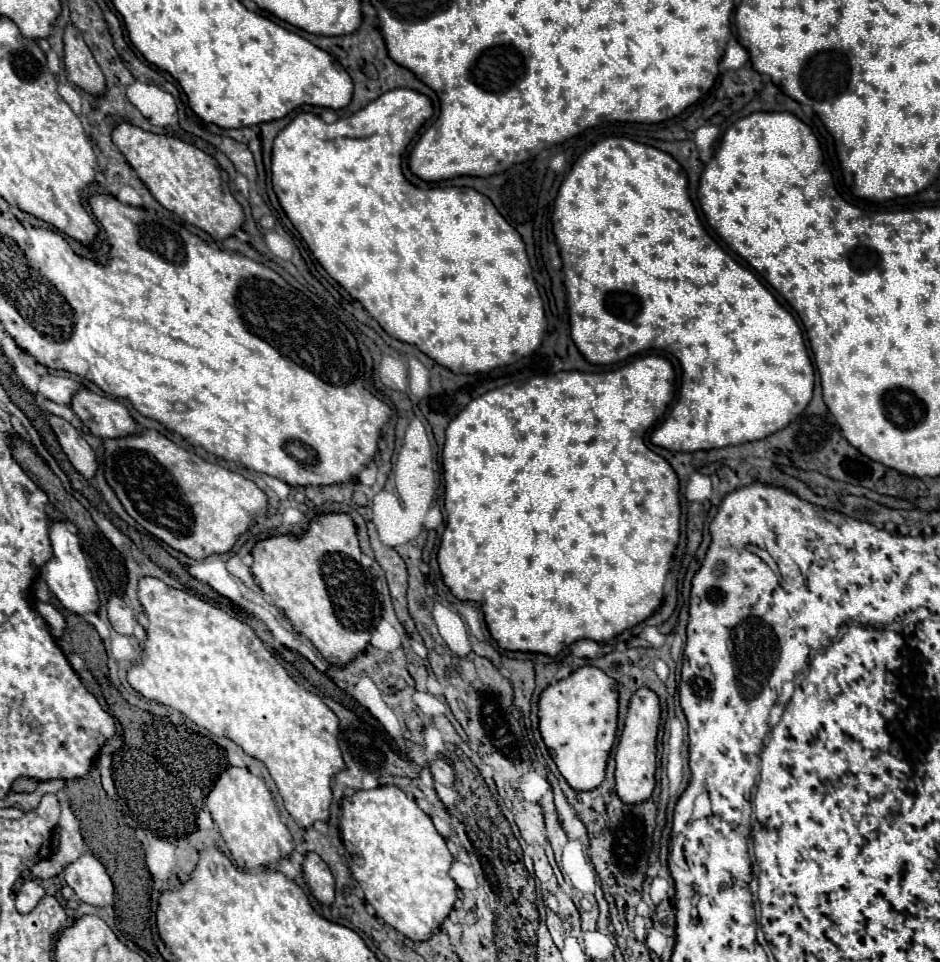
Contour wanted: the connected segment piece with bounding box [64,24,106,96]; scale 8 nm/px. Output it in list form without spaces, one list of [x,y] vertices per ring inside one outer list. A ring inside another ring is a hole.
[[[68,24],[64,32],[64,62],[68,80],[82,88],[92,96],[104,96],[106,92],[106,78],[96,64],[90,48],[82,40],[80,32]]]

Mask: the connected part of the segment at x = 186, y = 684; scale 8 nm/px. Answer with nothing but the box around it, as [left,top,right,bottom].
[128,576,344,828]

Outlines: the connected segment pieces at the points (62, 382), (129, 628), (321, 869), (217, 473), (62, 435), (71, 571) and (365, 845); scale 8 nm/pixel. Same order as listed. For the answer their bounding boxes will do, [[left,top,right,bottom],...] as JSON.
[[38,374,82,406],[108,596,136,636],[302,852,334,904],[104,430,268,560],[50,416,98,478],[40,522,100,616],[342,786,458,940]]

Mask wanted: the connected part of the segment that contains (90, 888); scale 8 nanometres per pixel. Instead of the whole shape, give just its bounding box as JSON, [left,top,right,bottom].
[64,854,114,908]

